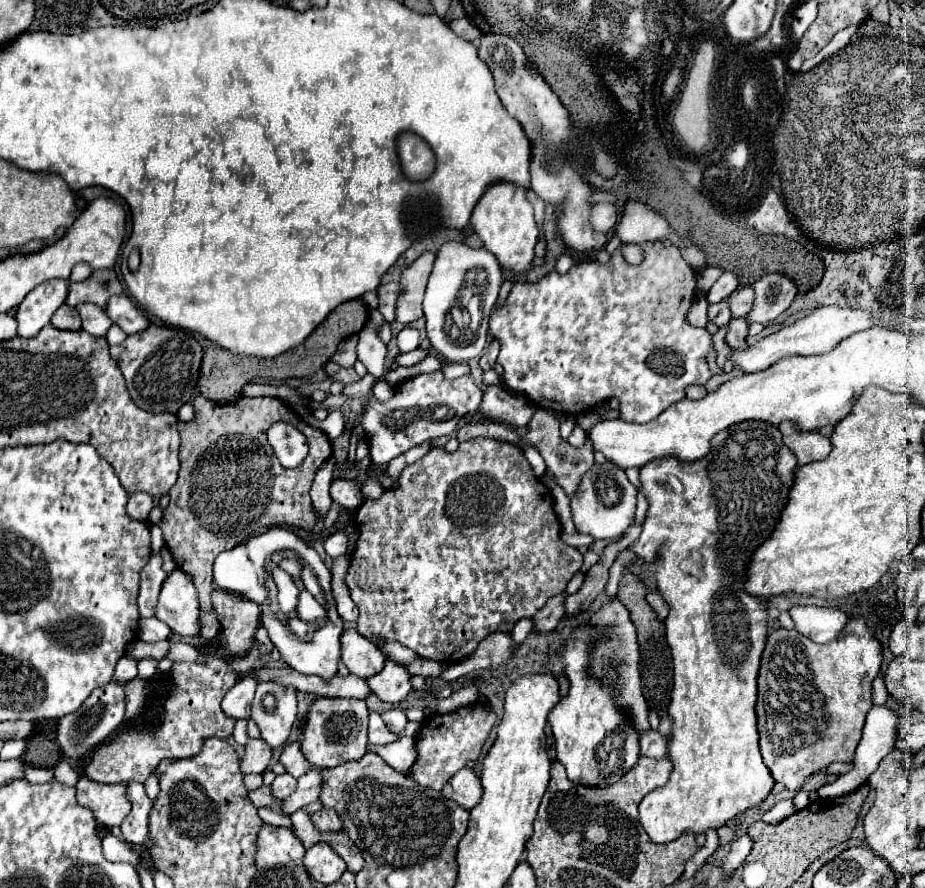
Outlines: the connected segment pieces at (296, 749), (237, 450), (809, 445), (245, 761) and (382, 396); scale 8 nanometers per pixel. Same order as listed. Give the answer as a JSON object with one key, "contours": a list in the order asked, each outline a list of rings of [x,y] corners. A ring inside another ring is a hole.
{"contours":[[[[293,742],[293,744],[287,744],[283,754],[281,754],[281,764],[285,766],[285,770],[299,778],[303,774],[307,774],[307,770],[311,770],[311,764],[303,758],[303,752],[301,752],[301,744]]],[[[197,396],[193,406],[197,412],[195,420],[177,424],[181,434],[181,470],[169,490],[171,502],[163,510],[159,528],[179,570],[189,574],[199,590],[201,638],[213,640],[219,634],[219,620],[211,602],[211,594],[217,588],[211,572],[217,554],[273,526],[287,526],[309,534],[317,524],[309,490],[319,466],[333,456],[333,448],[325,432],[305,424],[279,398],[243,396],[235,404],[215,406],[205,396]],[[275,422],[293,424],[309,442],[309,454],[297,468],[281,468],[267,442],[267,430]]],[[[781,422],[777,428],[783,434],[785,446],[797,456],[797,466],[805,466],[815,460],[827,458],[831,450],[831,442],[823,434],[795,430],[791,422]]],[[[251,738],[245,744],[245,756],[241,758],[243,774],[263,774],[271,760],[271,748],[261,738]]],[[[379,380],[373,386],[373,396],[379,398],[379,400],[389,400],[393,396],[393,392],[395,392],[395,386],[389,384],[387,380]]]]}

